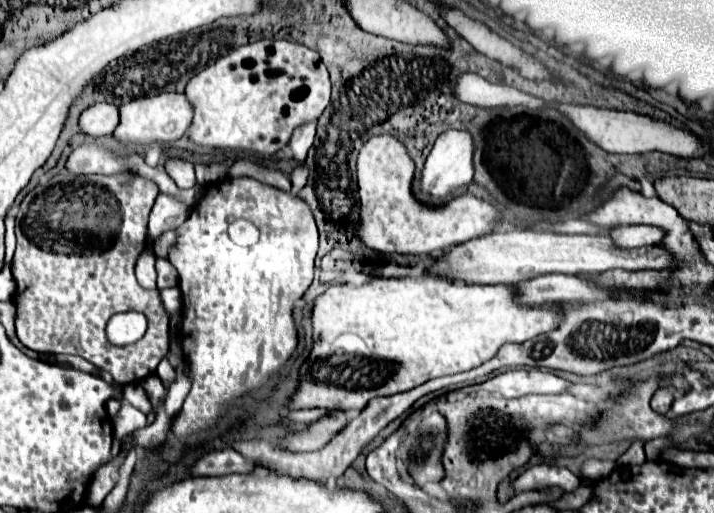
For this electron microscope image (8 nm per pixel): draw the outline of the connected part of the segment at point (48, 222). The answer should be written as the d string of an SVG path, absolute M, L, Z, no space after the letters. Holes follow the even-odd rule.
M121 171L121 173L115 173L115 175L73 175L73 173L55 175L45 185L39 185L29 195L27 207L21 205L21 211L17 215L17 227L15 227L17 251L15 251L15 257L13 257L13 277L15 277L15 283L17 283L17 293L13 297L13 303L17 307L15 325L17 325L17 337L19 337L19 341L25 347L29 347L29 349L33 349L37 353L81 355L87 361L91 361L95 367L101 367L101 369L109 371L113 375L113 379L119 381L119 383L137 383L137 381L141 381L141 379L145 379L145 377L155 373L159 361L169 351L169 317L167 317L167 311L163 309L159 289L157 291L149 291L149 289L143 289L137 283L137 279L135 279L135 261L137 261L139 253L143 251L143 247L147 243L147 217L149 217L149 211L151 211L153 201L155 201L157 195L159 195L159 187L153 181L147 181L145 177L139 177L137 173L131 173L131 171ZM125 311L143 313L149 319L149 327L147 327L147 333L137 343L125 345L125 347L115 347L105 337L105 325L115 313L125 313Z

